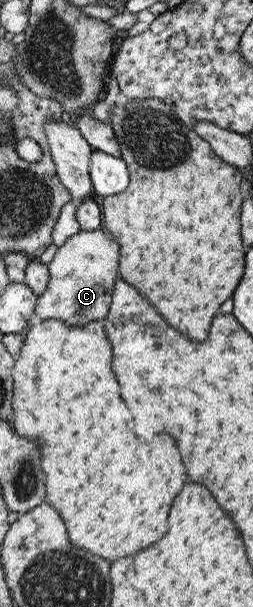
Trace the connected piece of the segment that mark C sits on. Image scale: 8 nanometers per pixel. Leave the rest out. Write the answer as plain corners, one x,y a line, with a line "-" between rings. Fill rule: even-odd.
79,230
77,234
65,239
65,242
57,247
53,260
46,264
49,281
45,291
36,298
35,321
56,319
67,327
83,327
94,321
103,321
110,305
114,280
118,277
118,256
119,244
107,230

